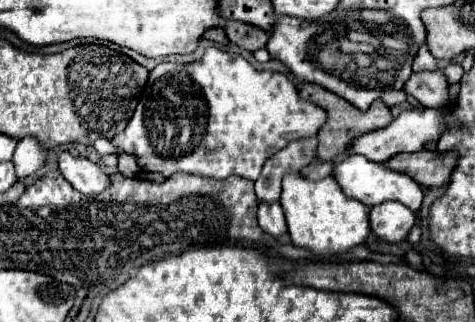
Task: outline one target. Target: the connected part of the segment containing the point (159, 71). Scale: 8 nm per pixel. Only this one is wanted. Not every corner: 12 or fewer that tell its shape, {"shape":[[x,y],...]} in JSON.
{"shape":[[210,47],[112,139],[144,173],[254,181],[328,115]]}

